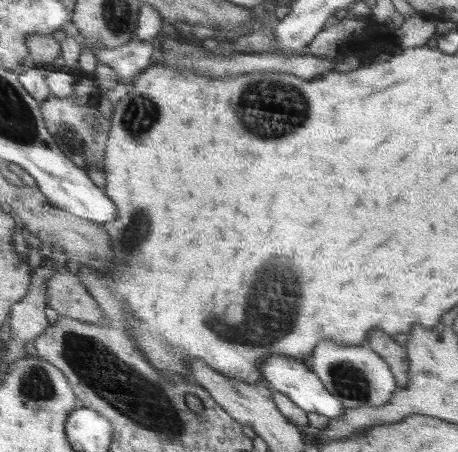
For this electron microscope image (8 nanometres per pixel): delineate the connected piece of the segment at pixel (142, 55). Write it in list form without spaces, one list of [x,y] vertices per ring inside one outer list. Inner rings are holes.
[[[134,38],[121,48],[95,49],[99,61],[112,66],[123,78],[136,78],[150,67],[153,52],[153,38],[148,40]]]

